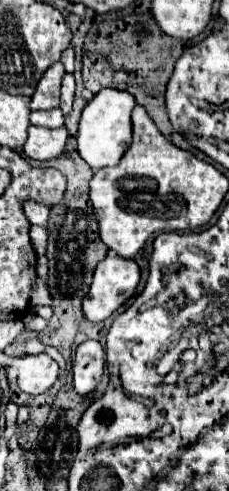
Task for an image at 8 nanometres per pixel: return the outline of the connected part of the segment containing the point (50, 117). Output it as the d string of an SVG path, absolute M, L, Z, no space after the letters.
M48 109L48 111L32 111L30 115L30 121L32 125L38 125L38 127L62 127L64 125L64 115L60 109Z

